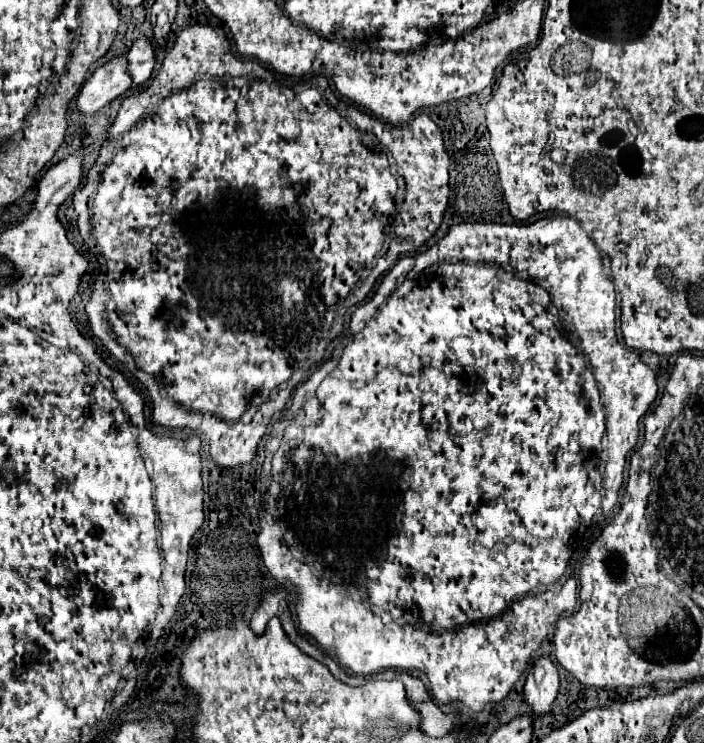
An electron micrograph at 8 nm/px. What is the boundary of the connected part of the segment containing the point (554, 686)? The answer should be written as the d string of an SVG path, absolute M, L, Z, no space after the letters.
M540 656L534 660L524 684L522 702L528 704L532 716L544 716L552 710L552 704L558 694L558 670L548 656Z

